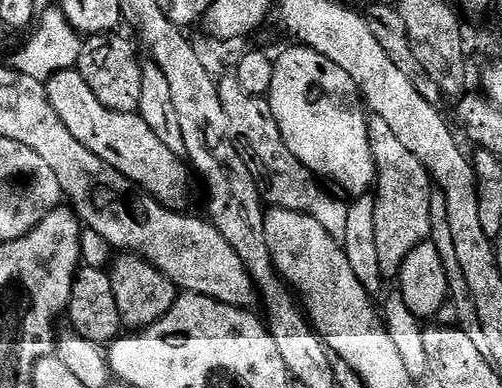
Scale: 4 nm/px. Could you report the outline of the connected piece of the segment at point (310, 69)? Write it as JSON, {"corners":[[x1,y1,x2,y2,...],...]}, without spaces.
{"corners":[[304,46,292,47,281,57,276,57,273,65,275,78,271,78,271,90,267,97,275,114,275,122,283,134,283,142,287,142,287,150,291,150,291,154,295,154,299,163,314,176,322,181,330,180,331,183,338,184,343,191,350,192,350,197,364,196,374,187,375,173,367,134,369,116,361,92,355,82,351,82,350,76,339,70,335,62,331,62,331,58,323,58,323,54]]}

